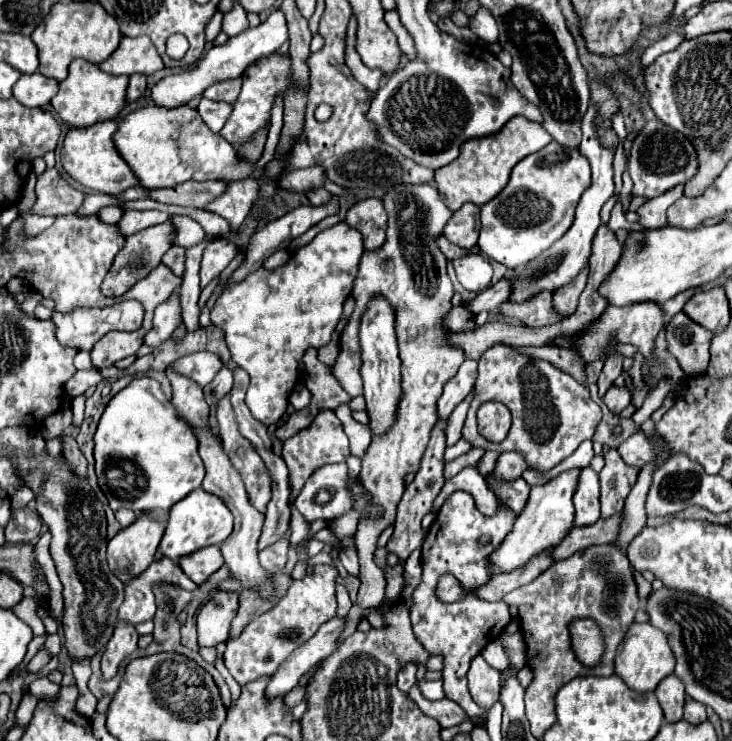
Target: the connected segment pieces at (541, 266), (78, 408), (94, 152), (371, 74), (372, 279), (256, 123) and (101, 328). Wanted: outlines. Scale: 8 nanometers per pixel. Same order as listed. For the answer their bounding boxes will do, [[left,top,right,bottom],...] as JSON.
[[506,108,614,302],[72,396,86,428],[62,120,138,196],[346,18,382,92],[330,182,466,646],[220,54,288,146],[52,300,144,352]]

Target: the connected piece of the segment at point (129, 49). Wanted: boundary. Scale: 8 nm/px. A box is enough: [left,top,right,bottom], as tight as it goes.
[100,36,164,74]

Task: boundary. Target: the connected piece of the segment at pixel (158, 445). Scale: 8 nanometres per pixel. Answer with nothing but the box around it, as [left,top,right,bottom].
[94,376,204,512]

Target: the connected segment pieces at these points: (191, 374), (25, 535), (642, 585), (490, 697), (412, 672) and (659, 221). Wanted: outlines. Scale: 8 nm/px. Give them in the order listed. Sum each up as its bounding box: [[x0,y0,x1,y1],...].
[[166,352,222,386],[6,506,40,544],[634,570,652,599],[468,656,500,725],[398,664,416,692],[638,186,684,228]]

